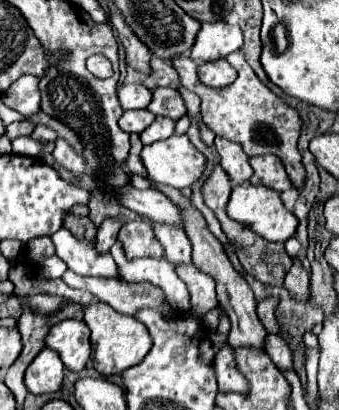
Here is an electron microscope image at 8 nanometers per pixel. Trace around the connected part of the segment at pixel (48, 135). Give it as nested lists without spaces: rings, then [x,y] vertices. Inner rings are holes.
[[[37,125],[30,136],[39,141],[55,141],[57,138],[56,132],[44,125]]]

